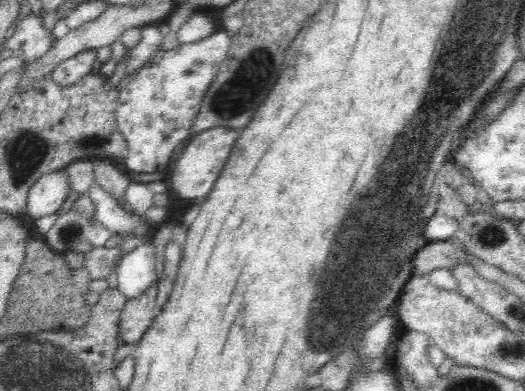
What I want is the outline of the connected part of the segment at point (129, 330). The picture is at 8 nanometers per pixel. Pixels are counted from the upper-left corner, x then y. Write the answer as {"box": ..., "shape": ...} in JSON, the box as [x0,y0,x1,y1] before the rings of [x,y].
{"box":[120,277,160,344],"shape":[[[156,277],[144,293],[125,303],[120,320],[120,344],[139,342],[143,333],[152,325],[153,319],[159,314],[156,309],[156,296],[160,280],[160,277]]]}

